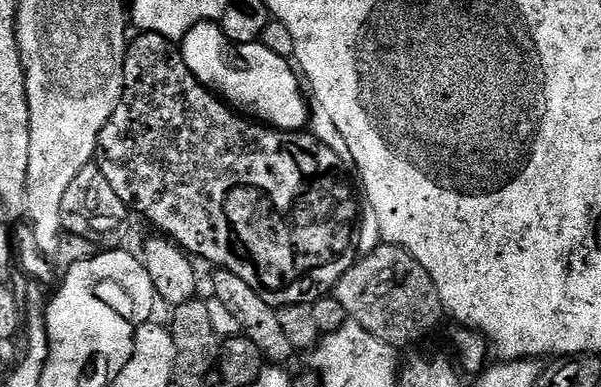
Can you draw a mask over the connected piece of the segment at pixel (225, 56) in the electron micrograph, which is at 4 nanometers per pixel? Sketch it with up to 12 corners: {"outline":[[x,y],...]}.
{"outline":[[216,21],[180,39],[187,68],[250,119],[301,132],[311,106],[286,59]]}

